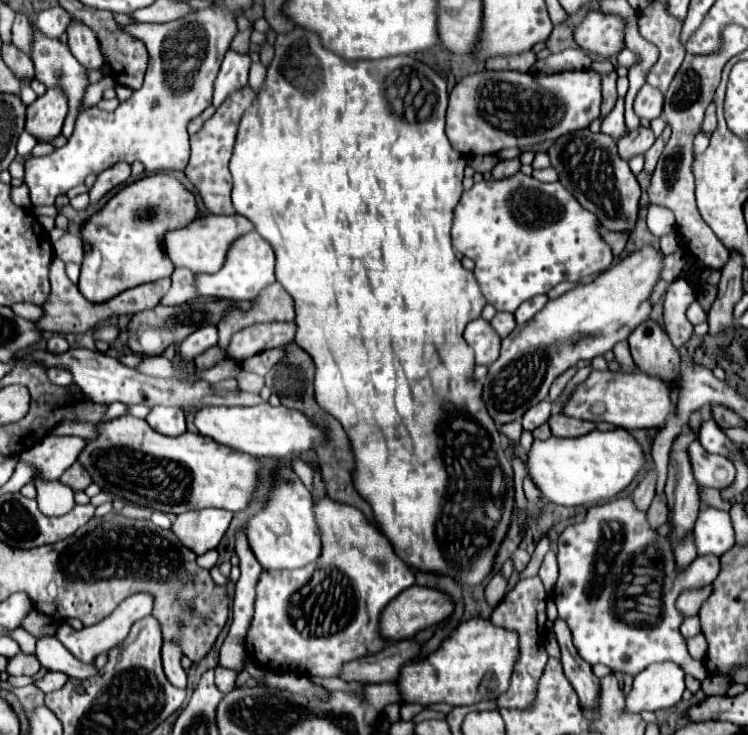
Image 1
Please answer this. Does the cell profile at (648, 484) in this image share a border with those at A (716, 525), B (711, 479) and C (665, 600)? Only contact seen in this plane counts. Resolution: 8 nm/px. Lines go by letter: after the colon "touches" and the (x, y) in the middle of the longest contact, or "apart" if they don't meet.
A: apart
B: apart
C: touches (635, 506)

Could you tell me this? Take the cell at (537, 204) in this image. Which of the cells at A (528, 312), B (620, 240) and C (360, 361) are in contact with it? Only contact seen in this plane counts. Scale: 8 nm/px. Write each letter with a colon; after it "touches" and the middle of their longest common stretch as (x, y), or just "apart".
A: touches (528, 300)
B: touches (607, 244)
C: touches (453, 223)

